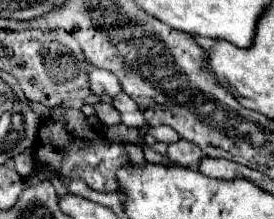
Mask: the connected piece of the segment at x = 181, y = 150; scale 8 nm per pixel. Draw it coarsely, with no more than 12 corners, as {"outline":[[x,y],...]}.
{"outline":[[195,143],[169,145],[167,157],[181,167],[197,167],[203,159]]}

